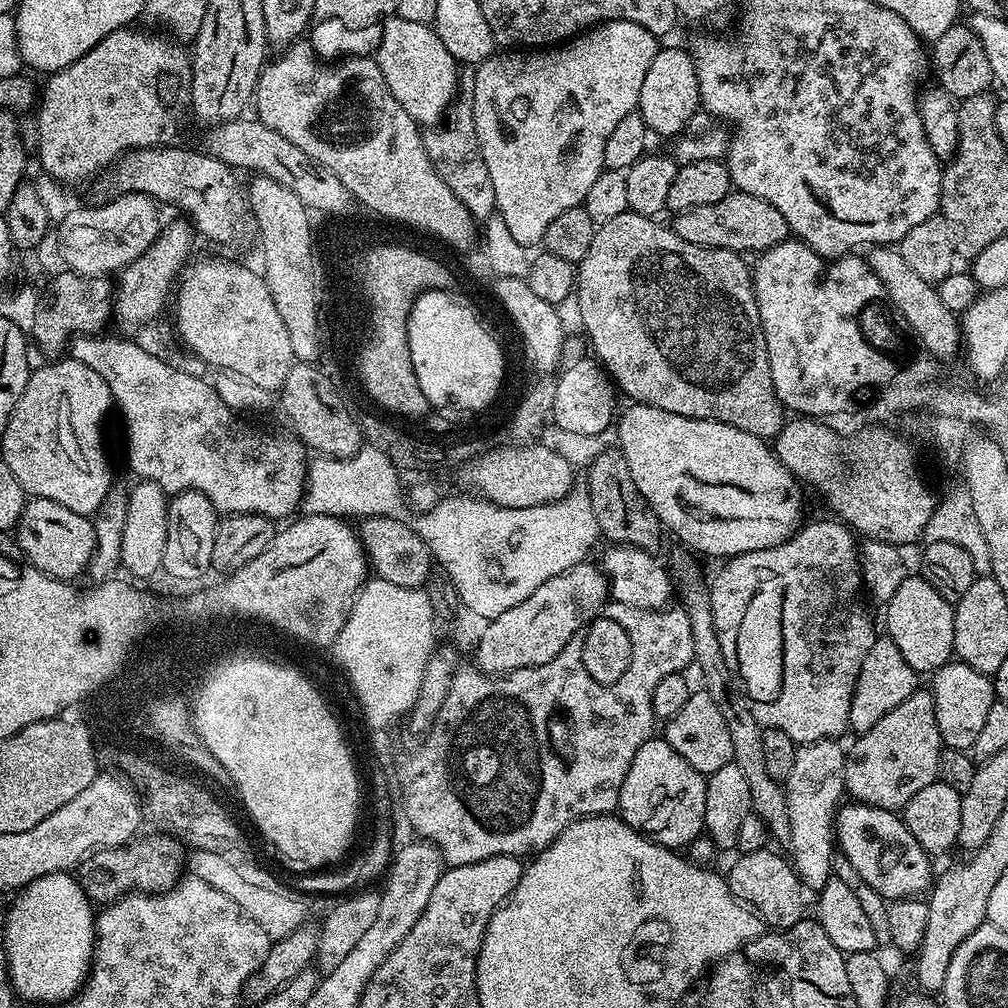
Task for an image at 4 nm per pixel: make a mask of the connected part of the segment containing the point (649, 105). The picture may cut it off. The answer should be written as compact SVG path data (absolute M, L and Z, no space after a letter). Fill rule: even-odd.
M661 47L654 54L654 62L650 62L650 70L646 70L646 78L642 81L642 94L638 111L646 122L649 133L675 138L683 133L686 122L701 107L698 78L694 70L691 51L680 48Z

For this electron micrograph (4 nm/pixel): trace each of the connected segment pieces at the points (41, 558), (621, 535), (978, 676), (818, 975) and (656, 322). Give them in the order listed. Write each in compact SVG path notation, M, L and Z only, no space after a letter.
M32 498L25 503L14 529L14 539L24 551L27 563L65 582L87 569L96 545L91 519L74 514L74 510L66 510L66 506L58 506L58 502L50 502L50 498Z
M619 446L604 448L593 458L588 468L586 487L603 539L608 539L612 544L628 544L651 553L657 551L662 525L646 498L642 498L638 486L634 486L634 478L630 478L630 466L626 466L626 458Z
M953 659L931 673L930 680L941 741L950 748L971 749L978 738L978 730L982 730L982 725L986 722L986 713L997 700L993 681L958 659Z
M805 918L789 928L765 931L763 936L751 940L746 946L746 953L752 960L760 960L765 965L771 960L779 960L785 964L791 976L804 976L804 980L816 980L816 984L824 984L824 992L844 992L850 990L850 977L846 975L845 953L830 942L826 930L822 930L819 920Z
M634 211L618 214L618 218L610 218L605 224L597 227L594 242L590 242L590 250L586 250L586 258L582 258L576 273L574 294L578 298L578 306L582 306L583 335L588 335L592 343L595 359L609 373L615 387L629 396L629 401L637 404L649 404L658 410L666 410L670 414L682 414L695 420L713 420L734 426L738 430L746 430L746 434L754 434L762 440L771 441L784 429L786 409L774 390L774 382L770 374L770 358L766 350L766 338L760 325L760 315L756 305L756 295L752 289L752 273L743 255L732 252L728 248L703 248L697 244L678 238L667 223L659 224L659 219L643 216Z

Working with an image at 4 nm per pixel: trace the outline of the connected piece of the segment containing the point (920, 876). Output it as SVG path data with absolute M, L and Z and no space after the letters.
M859 802L845 803L836 813L834 840L839 851L850 858L850 866L862 874L862 882L874 886L889 902L919 897L933 883L933 861L897 813Z

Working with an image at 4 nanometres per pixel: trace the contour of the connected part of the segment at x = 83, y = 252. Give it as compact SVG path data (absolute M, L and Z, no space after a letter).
M125 192L115 197L109 204L100 204L97 208L72 208L64 217L59 217L55 232L61 240L62 255L67 267L83 276L108 276L119 273L134 258L138 258L156 241L162 227L161 209L157 201L144 192Z

